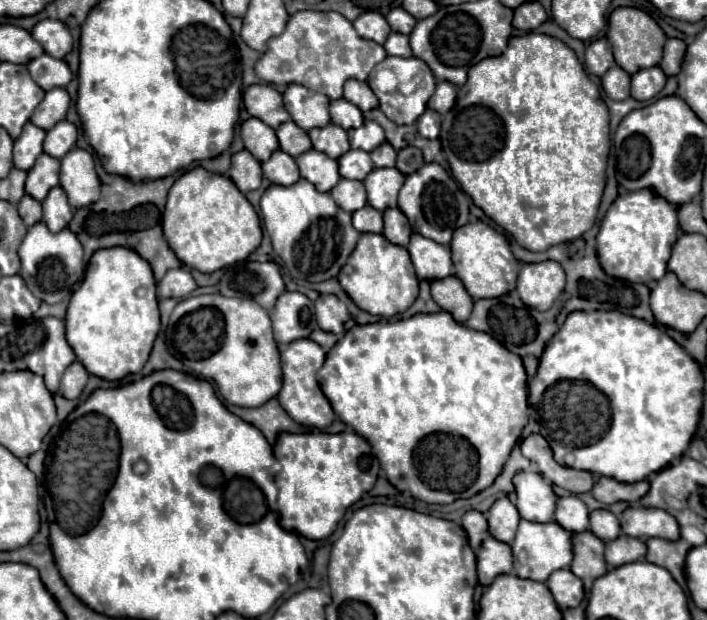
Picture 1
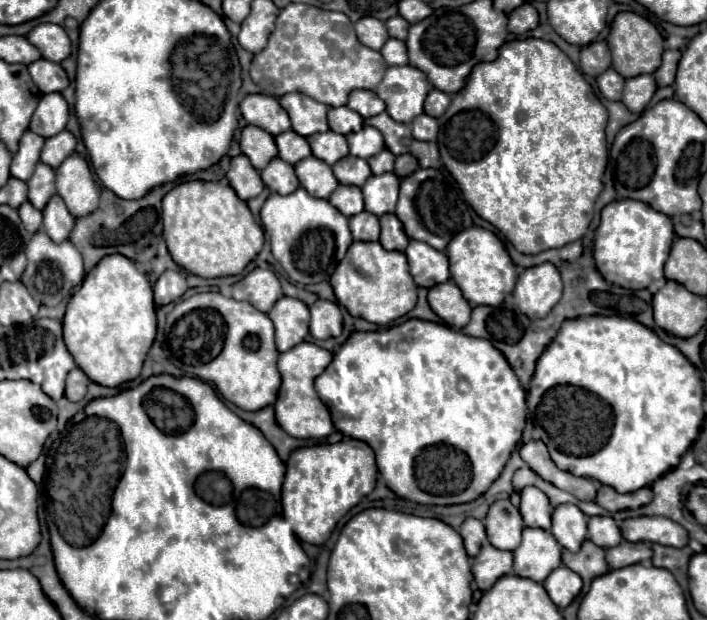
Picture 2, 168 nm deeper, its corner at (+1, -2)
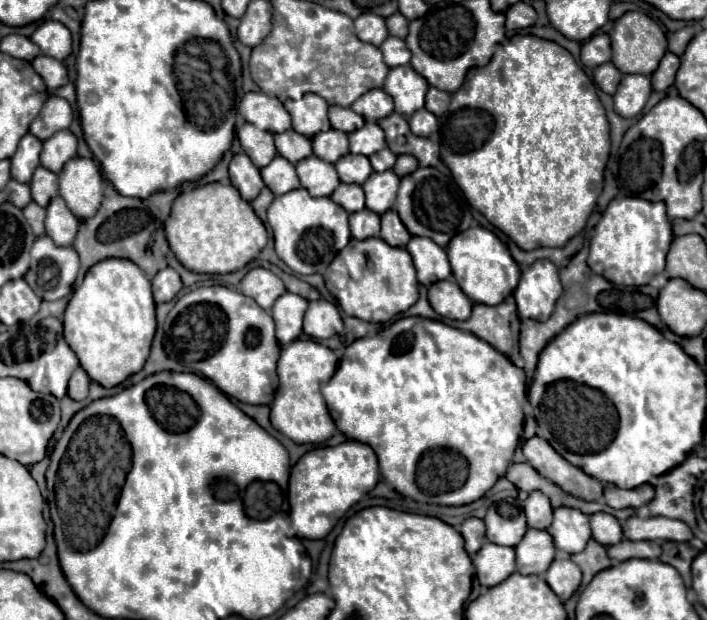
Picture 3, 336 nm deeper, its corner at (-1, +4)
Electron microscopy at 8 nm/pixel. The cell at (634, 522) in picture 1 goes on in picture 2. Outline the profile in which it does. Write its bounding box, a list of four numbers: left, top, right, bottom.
[621,516,689,548]

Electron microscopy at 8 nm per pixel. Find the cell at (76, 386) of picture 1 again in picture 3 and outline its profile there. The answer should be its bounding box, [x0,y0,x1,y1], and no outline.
[67,368,91,400]

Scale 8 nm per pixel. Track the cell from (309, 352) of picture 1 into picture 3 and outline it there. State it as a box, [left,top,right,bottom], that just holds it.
[271,340,339,444]

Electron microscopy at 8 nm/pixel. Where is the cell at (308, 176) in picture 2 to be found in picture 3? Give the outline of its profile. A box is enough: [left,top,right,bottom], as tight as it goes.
[295,156,339,196]

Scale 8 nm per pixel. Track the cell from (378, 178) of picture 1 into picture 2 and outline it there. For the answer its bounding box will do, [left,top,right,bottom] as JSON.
[361,172,399,216]

